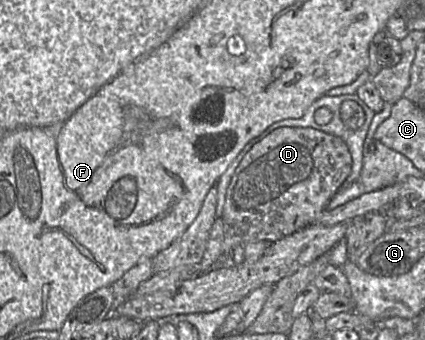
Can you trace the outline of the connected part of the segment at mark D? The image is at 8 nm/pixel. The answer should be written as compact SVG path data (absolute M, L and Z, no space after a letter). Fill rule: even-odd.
M279 127L257 142L242 158L226 191L221 218L224 222L222 258L230 257L236 245L274 242L317 220L351 173L352 157L345 141L312 127Z

